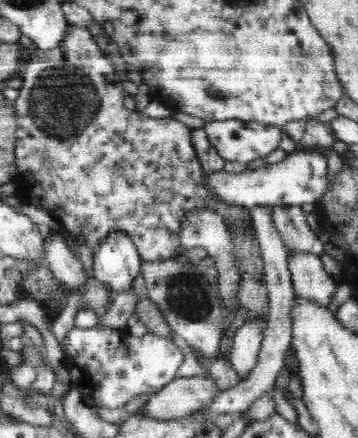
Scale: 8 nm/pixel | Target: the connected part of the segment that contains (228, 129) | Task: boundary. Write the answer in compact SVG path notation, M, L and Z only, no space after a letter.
M239 119L206 122L203 129L220 157L246 164L266 158L279 148L282 139L281 126Z

